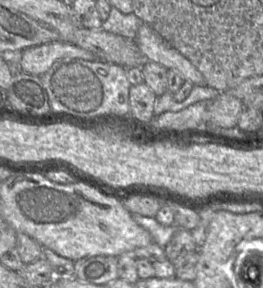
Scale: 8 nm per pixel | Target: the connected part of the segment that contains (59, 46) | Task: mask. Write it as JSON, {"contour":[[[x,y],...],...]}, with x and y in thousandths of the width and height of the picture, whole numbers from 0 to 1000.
{"contour":[[[205,142],[84,174],[72,243],[152,267],[213,212],[243,201],[335,212],[373,205],[350,181],[293,156],[240,142]]]}

